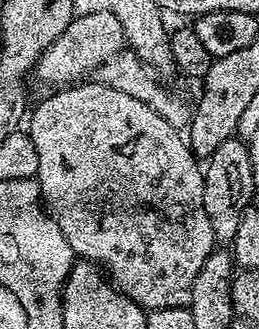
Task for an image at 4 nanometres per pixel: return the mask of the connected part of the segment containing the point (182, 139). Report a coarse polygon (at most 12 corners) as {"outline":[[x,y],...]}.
{"outline":[[106,83],[27,119],[74,256],[146,312],[215,249],[186,136]]}

